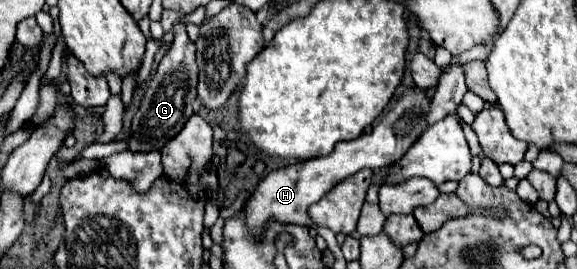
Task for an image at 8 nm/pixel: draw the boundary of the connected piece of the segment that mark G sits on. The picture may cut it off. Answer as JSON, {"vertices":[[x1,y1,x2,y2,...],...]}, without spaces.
{"vertices":[[177,21,173,25,173,41,165,57,161,59,157,73,149,81,149,87,143,95,139,111,133,117,131,135,127,151,131,153,149,153,161,151,187,123,187,119,195,113,193,103,197,97,197,63,195,63,195,43,187,37,185,25]]}

